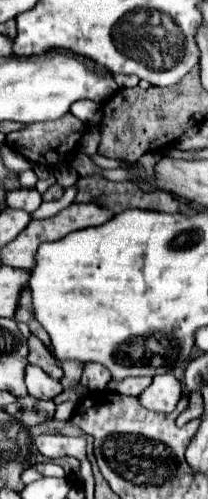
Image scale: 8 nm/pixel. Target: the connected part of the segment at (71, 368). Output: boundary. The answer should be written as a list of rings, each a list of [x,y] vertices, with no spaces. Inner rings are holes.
[[[55,357],[55,361],[59,363],[59,367],[65,371],[65,377],[61,379],[63,387],[67,387],[71,381],[79,381],[81,379],[81,373],[83,373],[83,363],[79,361],[61,361]]]

